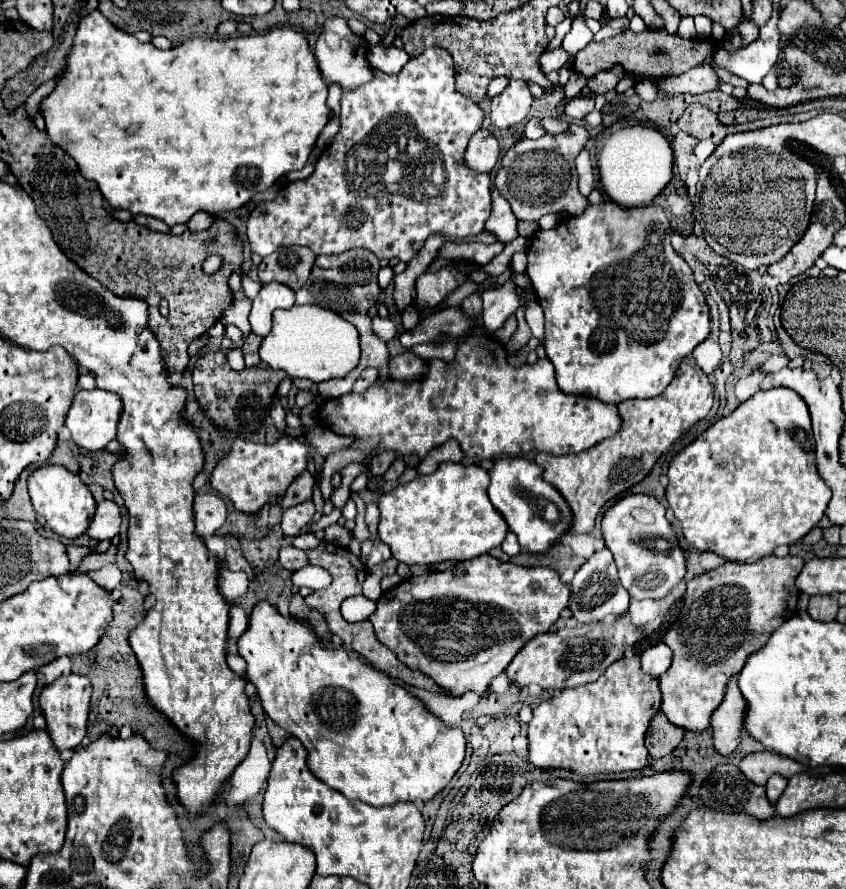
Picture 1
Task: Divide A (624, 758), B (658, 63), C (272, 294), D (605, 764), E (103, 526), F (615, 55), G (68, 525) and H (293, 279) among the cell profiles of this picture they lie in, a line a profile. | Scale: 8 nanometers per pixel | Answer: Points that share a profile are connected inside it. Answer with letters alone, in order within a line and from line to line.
A D
B F
C
E
G
H

